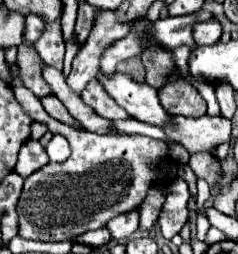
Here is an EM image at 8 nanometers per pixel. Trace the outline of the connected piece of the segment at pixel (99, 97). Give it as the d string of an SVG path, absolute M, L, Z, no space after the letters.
M94 78L92 82L88 82L88 86L82 90L80 98L92 106L100 116L108 118L108 120L130 120L130 114L126 114L126 110L122 106L118 106L108 92L104 90L102 82L98 78Z

